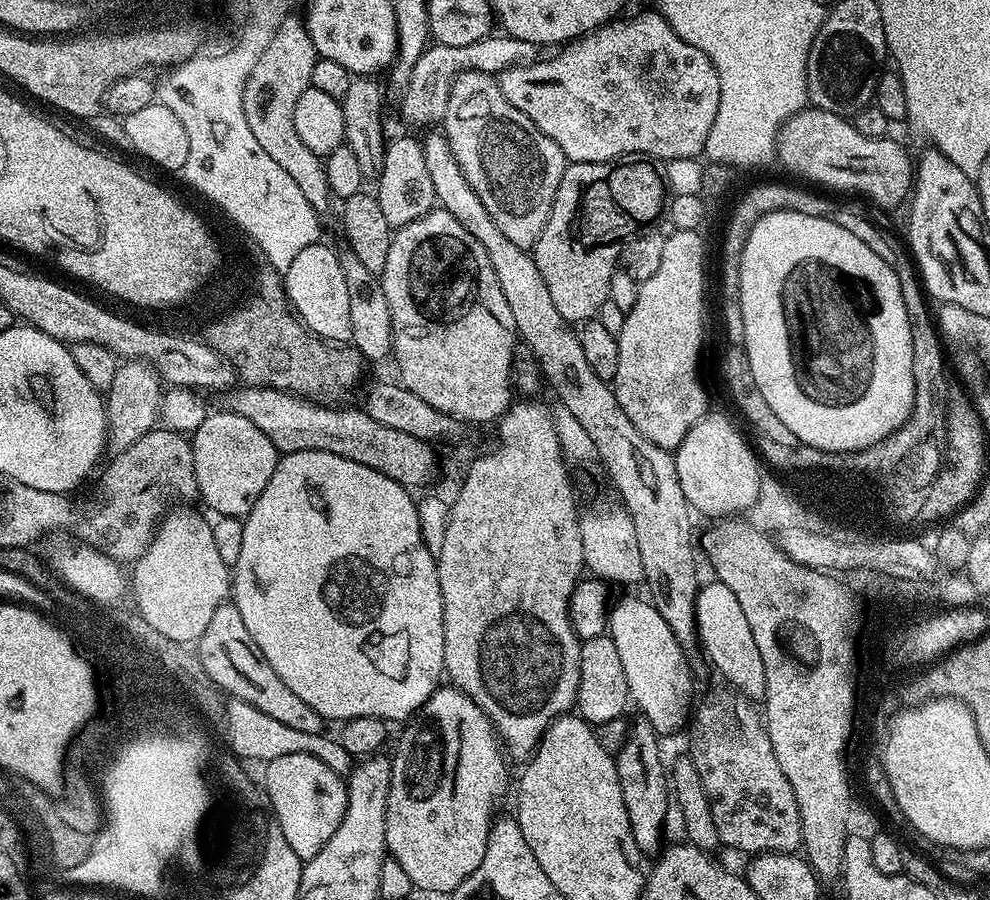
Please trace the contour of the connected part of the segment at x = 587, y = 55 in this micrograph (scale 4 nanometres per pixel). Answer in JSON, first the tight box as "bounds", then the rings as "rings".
{"bounds":[499,11,720,164],"rings":[[[659,11],[644,12],[641,16],[636,16],[633,20],[617,19],[589,32],[586,36],[581,36],[578,40],[573,40],[567,46],[561,47],[553,56],[545,55],[543,58],[533,60],[530,64],[513,66],[507,68],[505,72],[499,73],[500,89],[510,102],[510,106],[518,106],[546,138],[550,138],[562,150],[565,161],[573,164],[593,164],[594,162],[606,162],[616,160],[619,156],[629,156],[635,152],[641,152],[644,156],[650,156],[657,162],[667,162],[678,158],[696,158],[701,155],[706,146],[706,138],[710,134],[710,126],[714,126],[714,118],[718,114],[718,102],[720,101],[720,83],[716,67],[712,65],[710,57],[698,46],[690,46],[673,28],[668,25],[667,20],[660,15]]]}

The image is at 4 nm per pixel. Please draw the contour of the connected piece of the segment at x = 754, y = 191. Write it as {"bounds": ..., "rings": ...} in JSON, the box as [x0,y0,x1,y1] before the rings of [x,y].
{"bounds":[724,184,950,385],"rings":[[[760,184],[757,186],[757,188],[746,189],[745,192],[741,194],[740,201],[738,201],[737,204],[733,206],[732,217],[730,217],[728,220],[728,229],[726,229],[724,232],[724,276],[725,276],[725,278],[728,280],[732,280],[732,282],[739,281],[739,278],[740,278],[740,252],[744,248],[744,243],[746,242],[746,238],[750,238],[750,230],[752,229],[752,227],[767,212],[774,212],[777,210],[782,211],[782,212],[797,212],[798,214],[810,214],[811,216],[825,216],[825,218],[827,220],[833,220],[834,222],[838,222],[838,226],[846,226],[846,230],[850,230],[850,234],[856,235],[857,238],[862,238],[862,242],[866,242],[866,246],[870,246],[870,250],[874,250],[874,254],[878,254],[884,260],[887,260],[888,263],[892,265],[893,270],[895,270],[896,273],[898,274],[898,282],[902,286],[902,302],[906,302],[906,314],[910,318],[910,338],[912,339],[912,353],[914,354],[914,376],[918,376],[921,378],[921,380],[924,380],[924,383],[922,383],[923,385],[940,385],[940,380],[942,378],[949,378],[949,376],[950,376],[950,370],[948,370],[948,364],[946,361],[944,361],[944,354],[946,355],[946,348],[945,348],[944,344],[942,343],[942,337],[941,337],[940,332],[938,331],[938,324],[937,324],[937,321],[934,319],[933,313],[932,312],[931,312],[931,314],[928,313],[929,301],[926,299],[926,293],[922,287],[922,281],[918,275],[917,269],[914,267],[913,261],[911,259],[909,259],[909,257],[907,255],[905,255],[905,253],[904,253],[904,256],[905,256],[904,257],[903,254],[900,253],[899,250],[896,249],[895,246],[892,245],[891,242],[888,241],[887,238],[884,237],[882,233],[880,233],[881,229],[879,227],[877,227],[877,225],[875,223],[874,223],[874,225],[872,225],[871,228],[868,228],[868,225],[872,223],[871,219],[866,224],[860,224],[860,220],[856,220],[856,217],[860,213],[859,211],[853,210],[852,208],[850,208],[850,209],[839,208],[839,206],[836,205],[834,201],[827,200],[827,198],[824,196],[819,196],[819,194],[820,195],[824,195],[824,194],[821,194],[819,191],[816,191],[816,192],[807,192],[807,190],[804,188],[795,188],[795,186],[792,184]]]}

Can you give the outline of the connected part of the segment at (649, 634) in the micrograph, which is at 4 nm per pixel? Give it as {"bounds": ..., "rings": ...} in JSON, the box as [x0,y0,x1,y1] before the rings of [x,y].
{"bounds":[606,596,694,737],"rings":[[[624,596],[620,601],[611,605],[610,611],[607,615],[608,627],[606,634],[614,642],[614,650],[618,650],[618,659],[622,662],[622,671],[626,674],[626,686],[628,687],[628,694],[633,705],[637,704],[640,707],[639,715],[650,722],[650,726],[661,737],[672,736],[680,727],[689,723],[690,717],[694,712],[694,700],[692,704],[692,668],[688,665],[688,660],[684,657],[686,652],[685,647],[680,643],[680,640],[674,634],[674,630],[670,630],[670,626],[666,626],[666,618],[662,618],[662,614],[658,614],[658,610],[647,599],[639,600],[636,596]]]}

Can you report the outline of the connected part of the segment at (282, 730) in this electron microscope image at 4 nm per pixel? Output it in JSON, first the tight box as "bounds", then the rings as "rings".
{"bounds":[222,698,354,778],"rings":[[[235,698],[227,701],[222,712],[223,718],[225,726],[228,727],[227,747],[241,761],[267,762],[274,758],[282,758],[286,754],[310,754],[314,758],[318,758],[318,762],[330,766],[330,770],[334,770],[334,774],[338,774],[342,778],[347,778],[352,774],[354,758],[346,750],[346,746],[340,744],[335,735],[324,736],[325,734],[320,732],[293,730],[291,726],[282,726],[282,722],[278,722],[278,718],[270,718],[270,714],[262,714],[262,710],[250,706],[245,700]]]}

